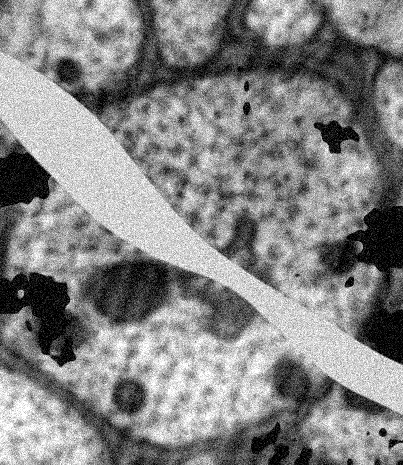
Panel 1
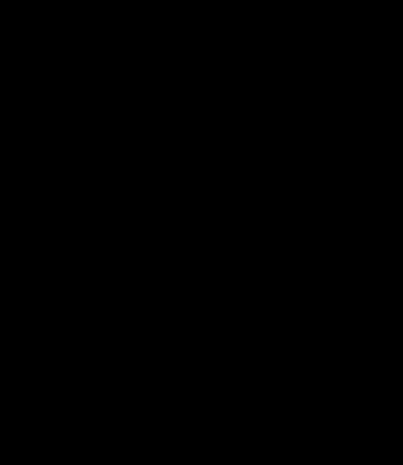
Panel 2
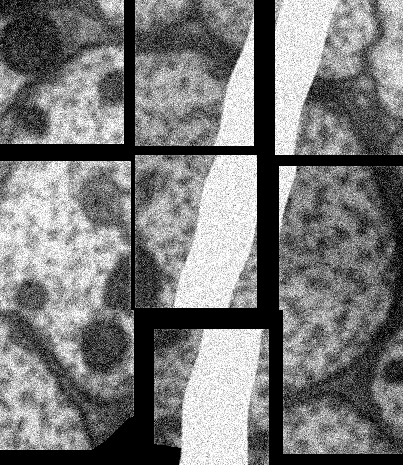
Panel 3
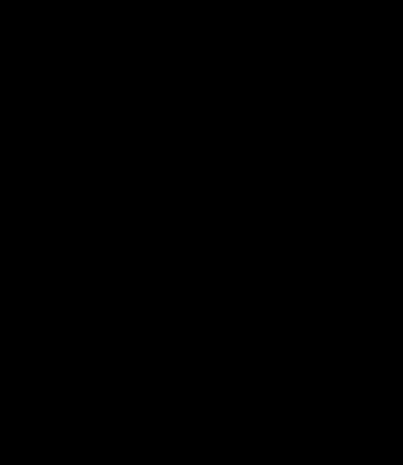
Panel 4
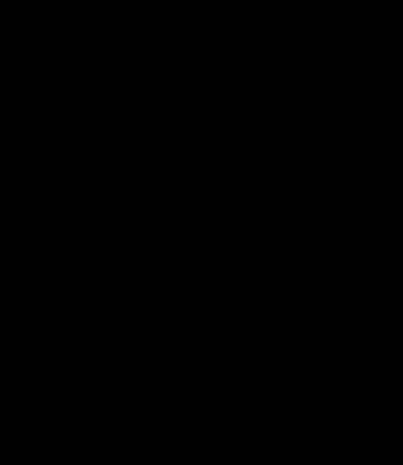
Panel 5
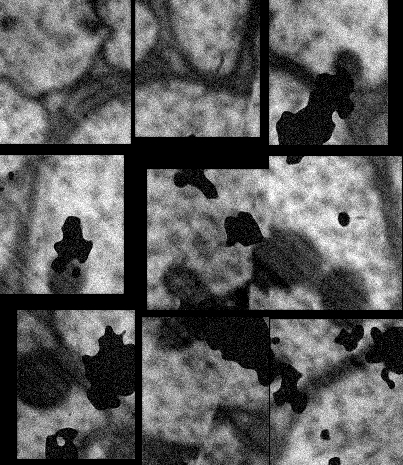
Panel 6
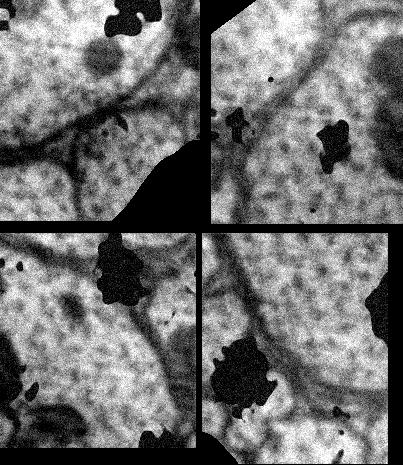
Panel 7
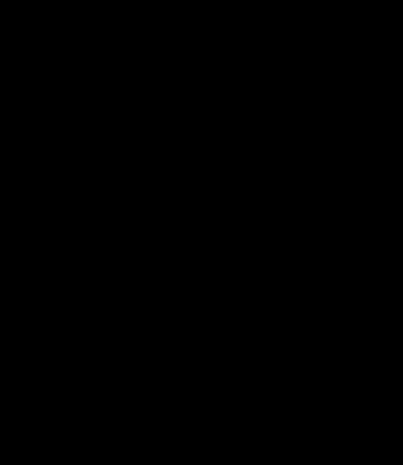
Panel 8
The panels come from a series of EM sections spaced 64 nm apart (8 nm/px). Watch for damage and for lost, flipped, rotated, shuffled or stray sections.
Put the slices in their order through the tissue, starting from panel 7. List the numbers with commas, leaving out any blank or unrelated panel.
7, 6, 3, 1

